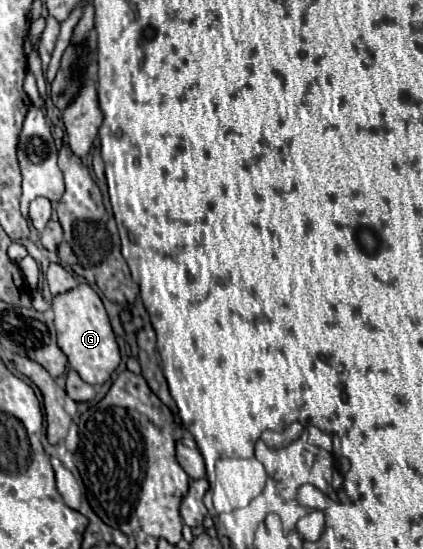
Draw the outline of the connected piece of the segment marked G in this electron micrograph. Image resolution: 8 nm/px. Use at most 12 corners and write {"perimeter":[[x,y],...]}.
{"perimeter":[[88,284],[54,296],[58,346],[84,382],[104,384],[120,350]]}

